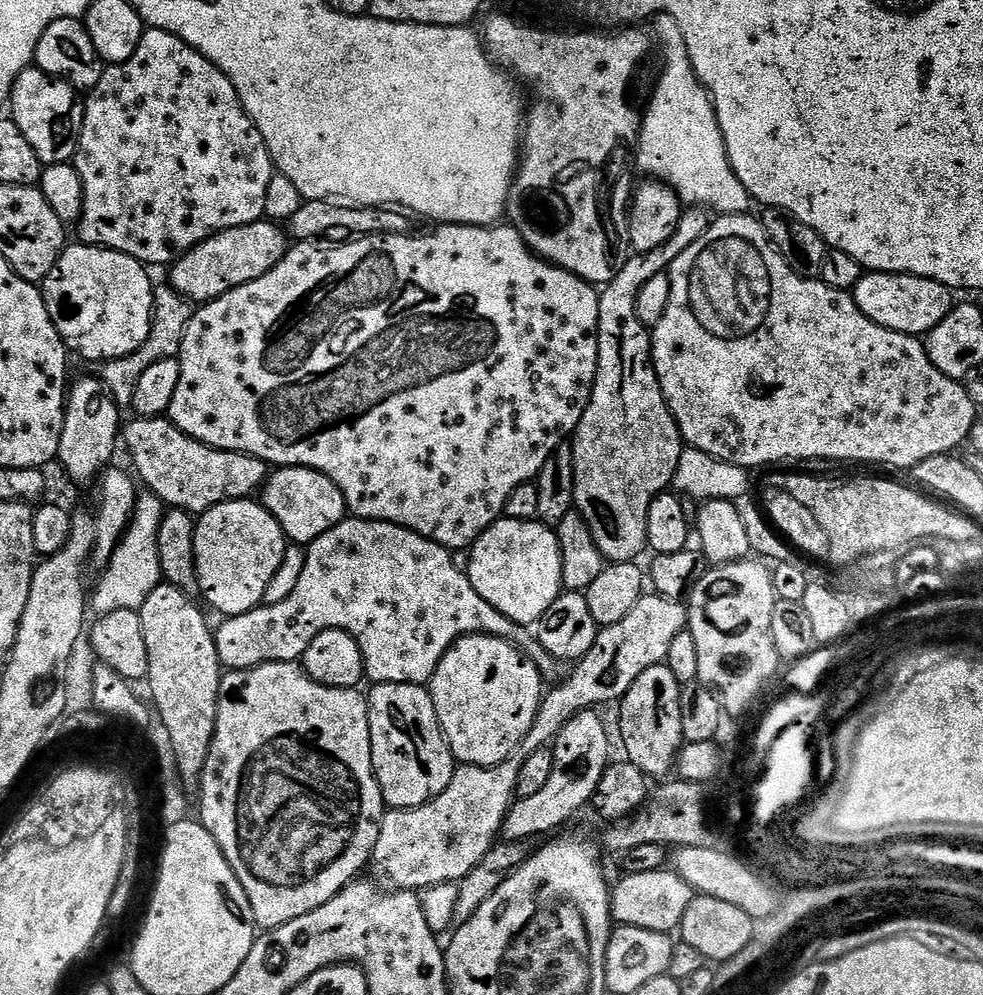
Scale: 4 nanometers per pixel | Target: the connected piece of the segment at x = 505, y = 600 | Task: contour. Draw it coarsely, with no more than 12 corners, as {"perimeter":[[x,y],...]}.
{"perimeter":[[539,519],[497,520],[471,545],[474,590],[535,625],[564,588]]}

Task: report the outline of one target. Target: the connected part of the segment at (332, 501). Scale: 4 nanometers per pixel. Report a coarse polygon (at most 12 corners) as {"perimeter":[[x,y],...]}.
{"perimeter":[[277,467],[260,500],[289,541],[311,544],[348,514],[313,468]]}

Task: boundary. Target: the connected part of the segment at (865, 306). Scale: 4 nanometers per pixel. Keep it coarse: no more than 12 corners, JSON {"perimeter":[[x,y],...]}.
{"perimeter":[[868,272],[854,289],[866,318],[923,337],[954,307],[930,278]]}

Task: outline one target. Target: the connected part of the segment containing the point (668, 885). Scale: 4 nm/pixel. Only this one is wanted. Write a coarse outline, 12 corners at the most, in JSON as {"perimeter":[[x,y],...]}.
{"perimeter":[[672,870],[624,874],[610,892],[625,928],[679,929],[693,888]]}

